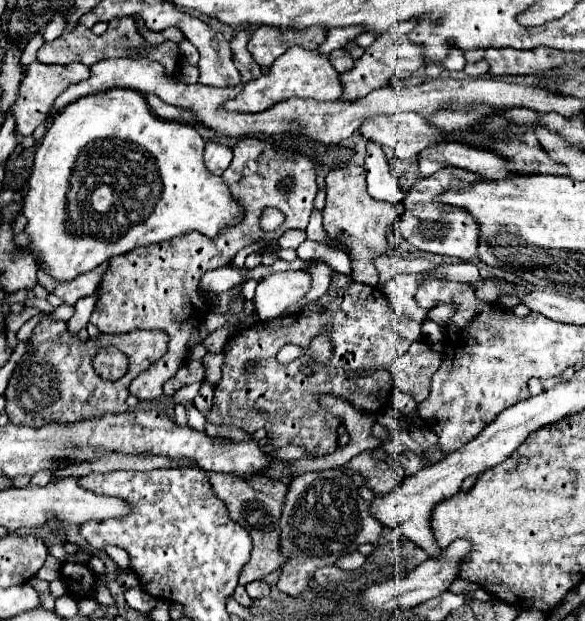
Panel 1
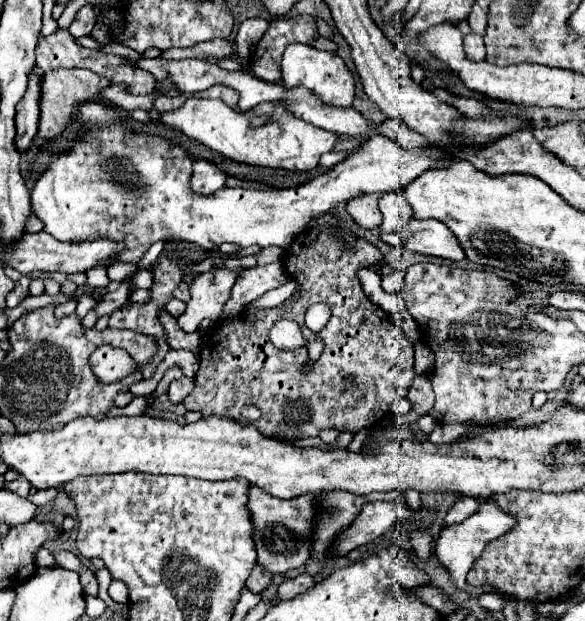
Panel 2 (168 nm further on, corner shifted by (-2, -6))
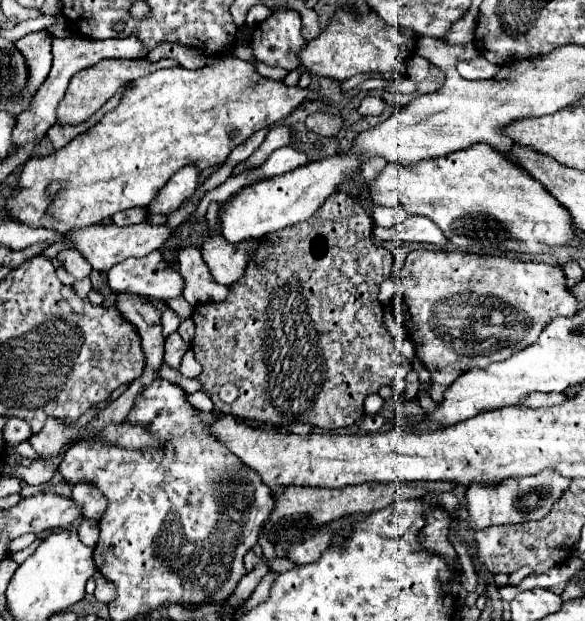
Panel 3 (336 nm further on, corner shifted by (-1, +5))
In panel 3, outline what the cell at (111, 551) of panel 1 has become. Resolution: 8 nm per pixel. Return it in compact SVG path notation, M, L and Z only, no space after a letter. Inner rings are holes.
M82 517L80 525L78 525L78 535L80 535L80 541L88 547L94 547L96 541L98 541L98 523L92 521L92 519L86 519Z

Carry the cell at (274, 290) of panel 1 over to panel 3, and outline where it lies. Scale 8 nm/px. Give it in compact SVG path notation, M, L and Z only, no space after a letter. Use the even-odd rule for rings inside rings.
M210 233L204 239L200 253L216 283L232 285L242 277L254 247L256 247L256 241L242 241L240 245L230 245L222 237L222 233Z

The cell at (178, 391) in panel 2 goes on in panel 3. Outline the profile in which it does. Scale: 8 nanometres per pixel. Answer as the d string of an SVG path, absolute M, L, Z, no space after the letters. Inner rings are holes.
M172 333L172 335L166 339L166 353L164 353L164 361L166 361L170 367L178 369L180 359L182 359L182 355L184 355L186 351L188 351L188 343L184 343L184 341L182 341L180 333Z

